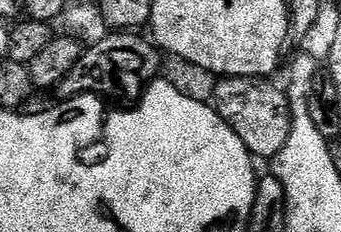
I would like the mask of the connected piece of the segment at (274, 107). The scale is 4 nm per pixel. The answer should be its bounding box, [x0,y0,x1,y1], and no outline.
[212,77,290,160]

